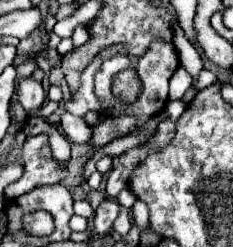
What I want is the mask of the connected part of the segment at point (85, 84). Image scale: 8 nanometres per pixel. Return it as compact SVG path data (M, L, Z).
M113 45L105 48L99 52L93 61L84 69L83 75L81 75L81 89L71 95L69 101L65 101L65 109L77 117L83 117L87 111L91 109L99 109L101 101L99 97L95 95L95 87L93 87L93 77L99 70L104 59L111 58L116 54L123 54L129 57L129 51L124 45Z

